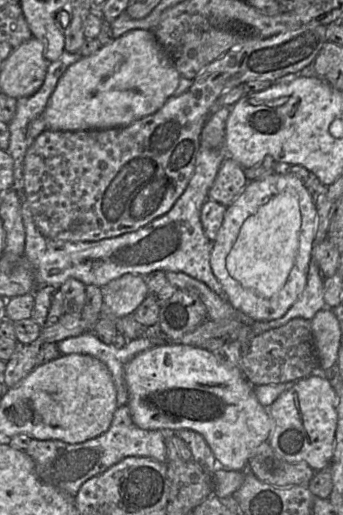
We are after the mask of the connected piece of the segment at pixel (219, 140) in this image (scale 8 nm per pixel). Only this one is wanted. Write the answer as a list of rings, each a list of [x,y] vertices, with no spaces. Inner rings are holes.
[[[233,106],[222,107],[212,112],[200,135],[200,147],[196,158],[193,175],[173,207],[164,215],[154,219],[142,228],[122,234],[117,237],[106,238],[91,242],[71,242],[59,239],[52,239],[44,236],[36,227],[26,197],[20,203],[21,216],[25,230],[24,255],[30,261],[34,272],[35,281],[38,287],[52,285],[60,287],[68,278],[75,278],[83,284],[103,287],[108,282],[130,273],[145,277],[149,273],[162,270],[164,272],[183,272],[187,275],[205,283],[210,289],[217,293],[222,299],[227,300],[227,294],[219,283],[210,265],[212,241],[206,236],[201,223],[201,209],[204,202],[209,198],[209,190],[213,185],[220,166],[225,159],[232,159],[232,155],[226,147],[225,127],[227,119]]]

